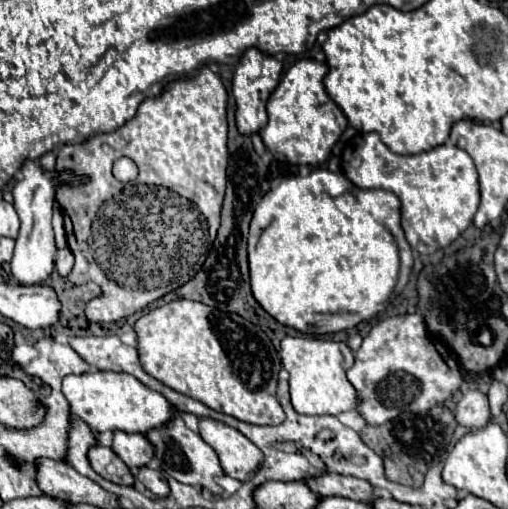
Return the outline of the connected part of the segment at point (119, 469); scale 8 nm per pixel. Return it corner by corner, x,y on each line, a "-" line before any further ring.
95,444
89,448
87,458
89,458
91,468
97,474
101,474
105,480
111,480
115,484
133,486
133,476
129,472
129,468
123,464
123,460
111,448

